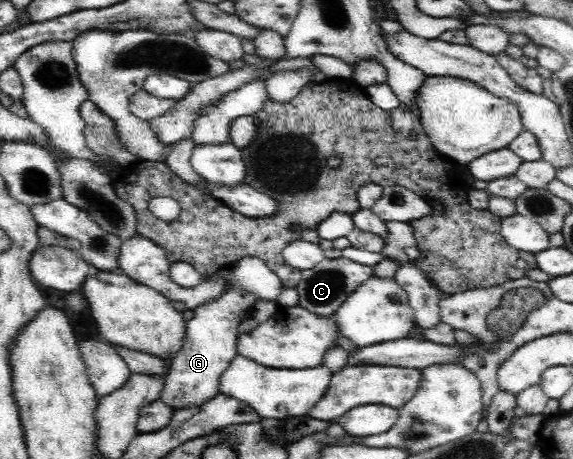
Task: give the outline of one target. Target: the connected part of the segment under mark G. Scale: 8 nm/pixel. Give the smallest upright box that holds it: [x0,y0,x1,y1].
[159,288,257,410]

